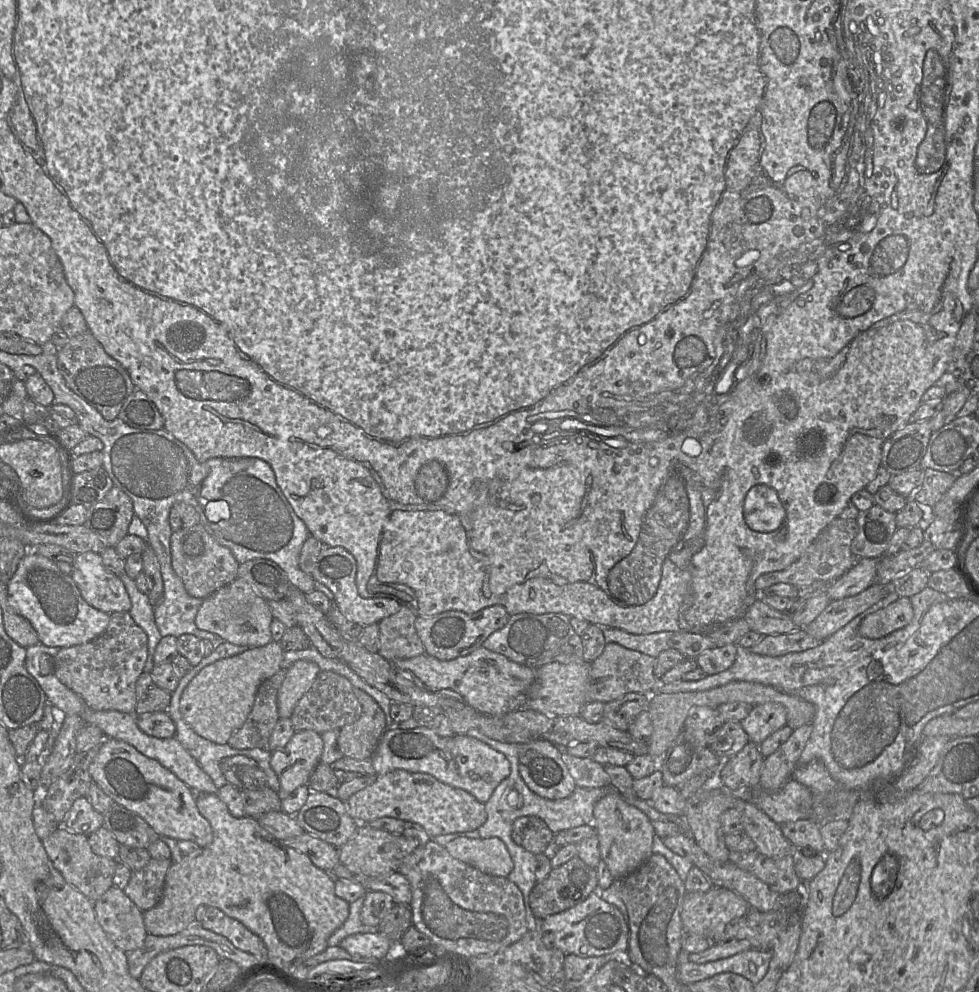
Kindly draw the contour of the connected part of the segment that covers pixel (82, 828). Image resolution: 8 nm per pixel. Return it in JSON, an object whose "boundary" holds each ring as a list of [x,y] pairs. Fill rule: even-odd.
{"boundary":[[[85,796],[79,797],[71,806],[62,826],[72,833],[88,837],[103,827],[103,815],[92,807]]]}

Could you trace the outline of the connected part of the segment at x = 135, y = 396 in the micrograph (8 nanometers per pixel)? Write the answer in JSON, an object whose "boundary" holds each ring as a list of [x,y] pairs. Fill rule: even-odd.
{"boundary":[[[137,387],[125,400],[118,417],[128,425],[136,428],[164,428],[162,414],[154,402]]]}

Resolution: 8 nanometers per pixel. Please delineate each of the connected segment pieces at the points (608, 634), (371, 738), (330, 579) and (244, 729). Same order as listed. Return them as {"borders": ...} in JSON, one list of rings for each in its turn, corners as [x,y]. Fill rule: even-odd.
{"borders":[[[[602,628],[606,643],[617,643],[654,658],[669,649],[669,641],[674,634],[671,631],[661,631],[651,634],[632,634],[617,628]]],[[[355,687],[354,694],[362,706],[362,714],[358,720],[343,726],[339,730],[337,746],[345,757],[353,758],[356,760],[371,760],[382,735],[388,729],[388,723],[384,711],[369,694]]],[[[340,546],[324,547],[315,564],[311,576],[315,581],[325,585],[333,594],[334,601],[344,617],[361,626],[369,626],[380,622],[382,619],[395,614],[400,609],[400,604],[395,600],[378,597],[362,598],[356,586],[357,564],[351,553]]],[[[279,670],[259,687],[254,705],[243,726],[228,740],[234,749],[267,749],[277,721],[280,719],[277,707],[278,690],[286,676],[286,670]]]]}

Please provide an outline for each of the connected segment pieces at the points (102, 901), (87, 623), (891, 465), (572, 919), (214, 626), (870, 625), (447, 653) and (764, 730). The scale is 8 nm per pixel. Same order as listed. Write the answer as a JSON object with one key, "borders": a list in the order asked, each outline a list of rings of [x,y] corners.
{"borders":[[[[111,886],[94,902],[94,910],[99,925],[116,947],[124,952],[142,947],[148,934],[143,912],[123,890]]],[[[29,551],[7,584],[10,606],[26,618],[37,631],[42,644],[49,647],[70,647],[87,643],[108,627],[110,614],[89,605],[70,574],[60,571],[55,561]]],[[[929,420],[908,423],[883,443],[881,465],[891,475],[920,468],[933,430]]],[[[600,889],[587,899],[563,912],[547,916],[540,923],[542,942],[548,948],[557,948],[566,955],[583,958],[612,955],[627,960],[629,926],[623,914],[600,897]]],[[[236,578],[231,583],[216,590],[203,600],[197,612],[195,624],[200,630],[216,634],[224,641],[231,644],[256,648],[264,646],[272,641],[270,626],[273,619],[267,601],[246,581]]],[[[900,597],[888,606],[868,615],[860,623],[862,637],[879,639],[907,626],[914,617],[909,597]]],[[[492,605],[473,614],[450,610],[433,617],[417,616],[414,625],[426,654],[439,660],[452,660],[480,648],[493,632],[507,623],[509,618],[510,615],[504,606]]],[[[764,703],[753,706],[740,722],[749,736],[749,741],[760,745],[768,736],[787,725],[787,713],[779,703]]]]}

